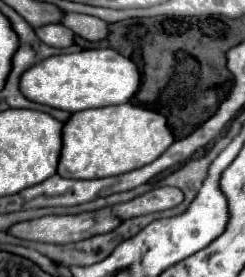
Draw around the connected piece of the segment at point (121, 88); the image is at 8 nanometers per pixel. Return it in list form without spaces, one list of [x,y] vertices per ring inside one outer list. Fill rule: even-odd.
[[[111,48],[83,50],[77,54],[51,56],[31,66],[21,76],[21,92],[33,102],[61,108],[67,112],[81,112],[87,108],[101,108],[129,102],[139,90],[139,80],[141,76],[137,66],[119,52]]]

